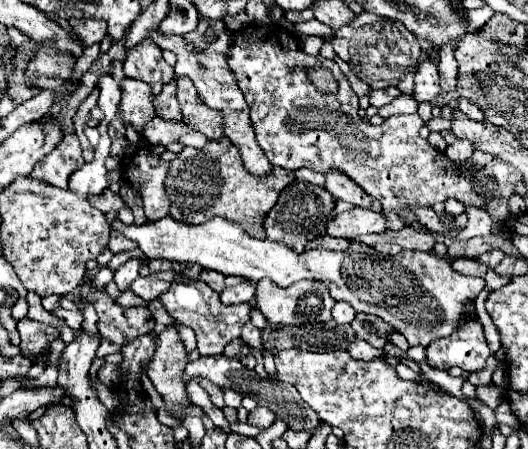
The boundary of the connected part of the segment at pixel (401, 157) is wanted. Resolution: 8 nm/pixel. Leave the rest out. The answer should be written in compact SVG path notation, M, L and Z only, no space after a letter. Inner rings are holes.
M247 24L241 30L233 34L233 44L229 46L227 52L229 68L233 68L233 74L237 76L237 84L245 96L245 102L249 104L249 118L255 128L255 140L269 158L273 166L285 168L285 170L299 170L299 168L309 168L321 174L327 174L329 170L341 170L345 172L355 184L359 184L369 196L379 200L383 208L393 210L399 214L401 220L409 228L415 228L419 232L431 234L435 242L443 242L445 234L435 232L425 228L417 216L411 212L415 206L433 206L435 202L445 202L447 198L459 200L463 206L475 206L485 210L489 200L487 196L481 196L473 188L473 174L475 170L471 168L469 174L463 174L461 168L473 166L471 160L457 162L451 160L445 152L435 150L425 138L419 136L419 128L425 124L419 114L411 116L393 116L385 120L381 126L373 126L361 120L359 104L357 104L357 94L351 90L351 84L347 76L339 70L335 60L327 60L323 56L309 56L301 50L299 38L285 30L279 24ZM303 66L327 66L331 74L339 82L339 92L337 94L323 94L315 90L315 86L309 82L307 74L303 72Z

